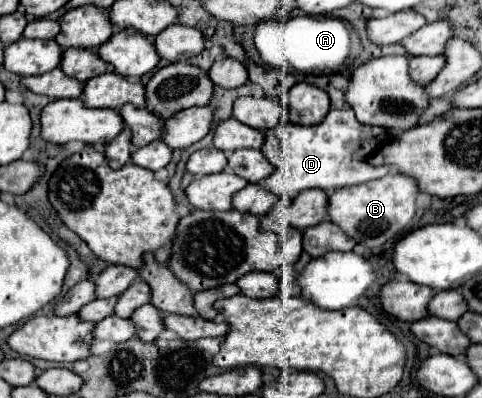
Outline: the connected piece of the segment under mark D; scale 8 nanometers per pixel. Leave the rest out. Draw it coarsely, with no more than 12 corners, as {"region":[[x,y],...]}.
{"region":[[352,108],[316,126],[264,132],[272,164],[256,184],[276,196],[338,190],[382,178],[370,166],[386,128],[360,124]]}

